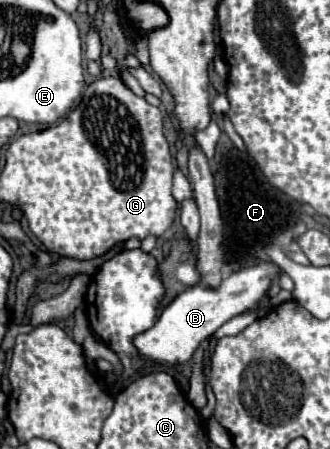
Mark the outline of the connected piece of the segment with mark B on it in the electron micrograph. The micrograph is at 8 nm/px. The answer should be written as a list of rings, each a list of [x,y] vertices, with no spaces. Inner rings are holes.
[[[259,260],[253,266],[245,266],[237,272],[231,272],[225,276],[219,284],[219,288],[207,288],[207,286],[191,286],[183,290],[159,316],[157,324],[149,328],[147,332],[135,336],[135,346],[141,352],[141,356],[147,356],[149,360],[169,362],[169,364],[183,364],[193,358],[195,350],[203,340],[213,336],[217,328],[221,328],[227,320],[255,308],[263,296],[267,296],[273,282],[279,280],[281,268],[273,264],[271,260]]]

